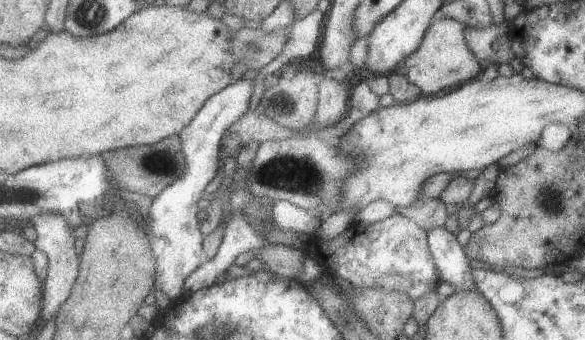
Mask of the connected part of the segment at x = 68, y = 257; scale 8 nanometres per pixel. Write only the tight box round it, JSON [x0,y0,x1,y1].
[28,213,81,323]

